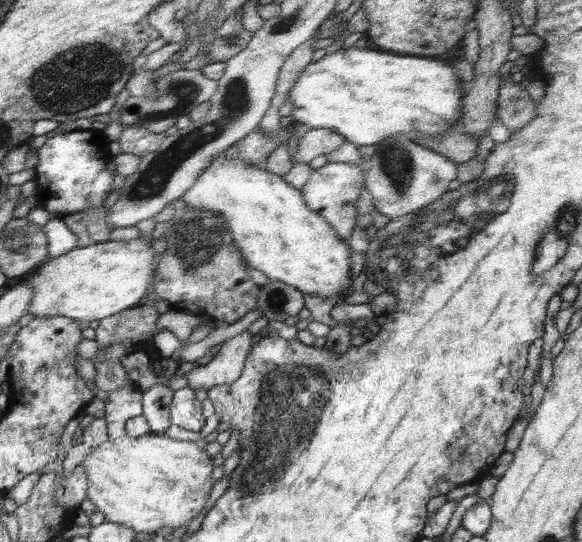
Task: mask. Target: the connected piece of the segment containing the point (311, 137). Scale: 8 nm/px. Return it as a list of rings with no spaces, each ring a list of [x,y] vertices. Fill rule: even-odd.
[[[326,128],[311,129],[301,137],[296,154],[291,156],[294,162],[310,162],[314,158],[322,155],[330,155],[345,144],[346,138],[334,130]]]

